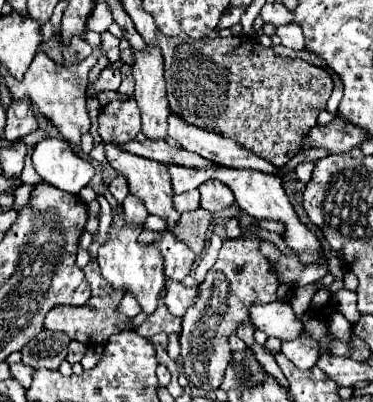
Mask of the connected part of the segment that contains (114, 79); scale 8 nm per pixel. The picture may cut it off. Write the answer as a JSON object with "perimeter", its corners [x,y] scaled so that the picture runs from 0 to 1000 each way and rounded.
{"perimeter":[[[279,172],[257,201],[236,206],[236,241],[263,241],[279,226],[311,226],[322,216],[322,177]]]}

